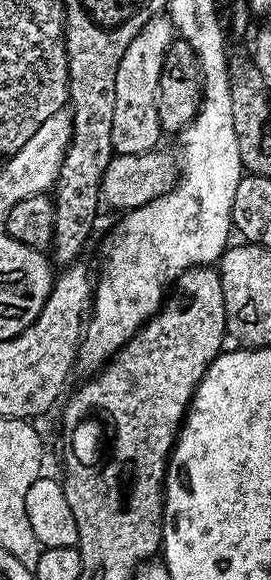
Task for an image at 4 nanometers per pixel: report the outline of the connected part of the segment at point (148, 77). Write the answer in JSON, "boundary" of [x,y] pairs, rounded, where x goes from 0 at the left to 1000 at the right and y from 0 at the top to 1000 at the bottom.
{"boundary":[[[554,57],[506,59],[480,71],[443,110],[428,117],[428,193],[413,193],[413,248],[424,266],[528,266],[546,262],[587,250],[583,236],[601,236],[605,231],[598,216],[583,210],[583,147],[590,145],[590,124],[605,110],[605,97],[631,76],[642,74],[646,60],[638,57]]]}

